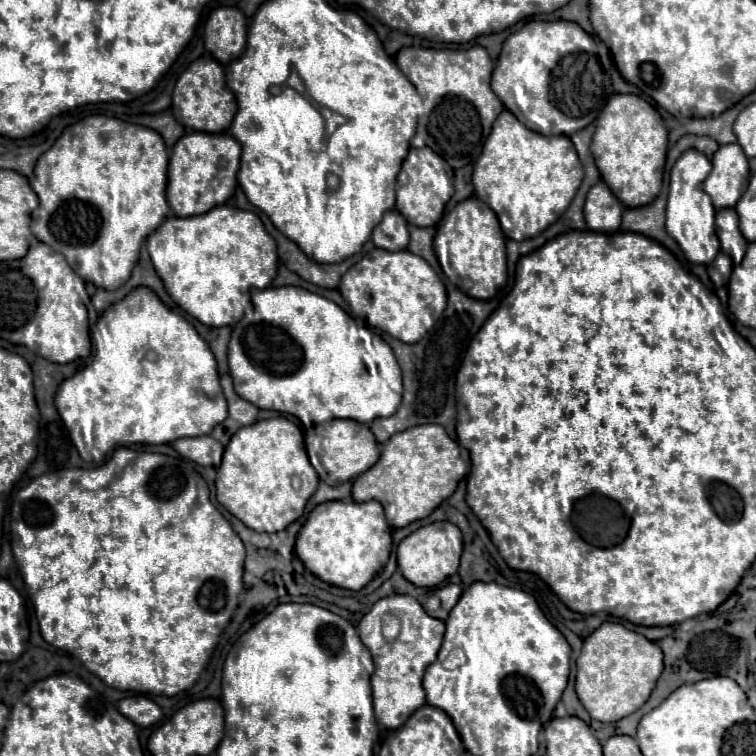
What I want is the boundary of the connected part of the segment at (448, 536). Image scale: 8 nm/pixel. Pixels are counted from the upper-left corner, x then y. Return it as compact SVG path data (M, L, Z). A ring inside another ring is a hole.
M437 521L425 527L419 527L409 537L405 537L397 547L397 565L407 581L417 587L437 587L445 579L457 573L461 557L461 531L449 521Z

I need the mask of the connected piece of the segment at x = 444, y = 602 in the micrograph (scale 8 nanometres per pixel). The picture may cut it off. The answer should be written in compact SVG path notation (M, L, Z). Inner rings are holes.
M447 583L447 585L439 587L435 591L435 595L441 599L441 607L445 611L451 611L455 607L455 603L459 601L459 597L461 597L461 587L459 585L453 585L453 583Z

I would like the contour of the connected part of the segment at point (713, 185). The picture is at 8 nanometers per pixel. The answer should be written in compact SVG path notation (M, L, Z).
M737 143L721 145L711 161L713 171L703 181L703 191L711 197L717 209L735 207L751 177L749 161L743 155L743 149Z

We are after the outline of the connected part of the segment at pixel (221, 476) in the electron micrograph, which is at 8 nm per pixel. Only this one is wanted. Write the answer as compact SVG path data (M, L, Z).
M277 417L243 427L243 431L237 431L231 437L215 485L217 501L249 529L277 533L303 515L305 503L319 485L319 477L309 463L301 429L295 423Z

